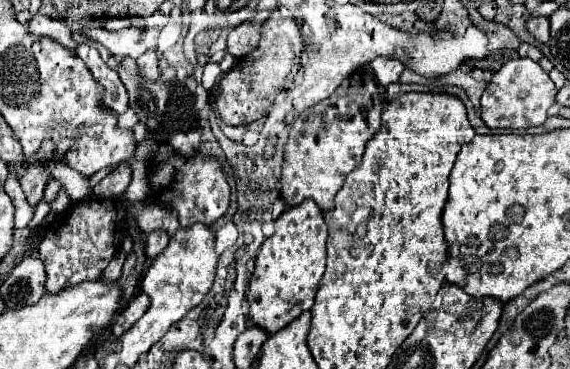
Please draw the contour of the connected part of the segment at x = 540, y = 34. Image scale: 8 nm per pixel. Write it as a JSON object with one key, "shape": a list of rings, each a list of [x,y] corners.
{"shape":[[[537,16],[537,18],[529,18],[529,32],[541,40],[541,42],[549,42],[551,32],[549,32],[549,16]]]}

